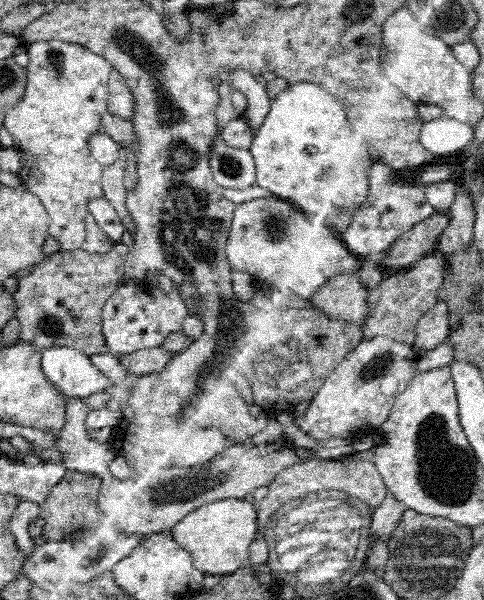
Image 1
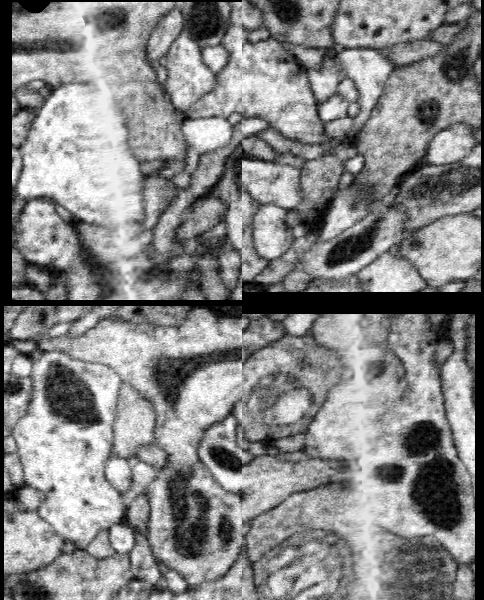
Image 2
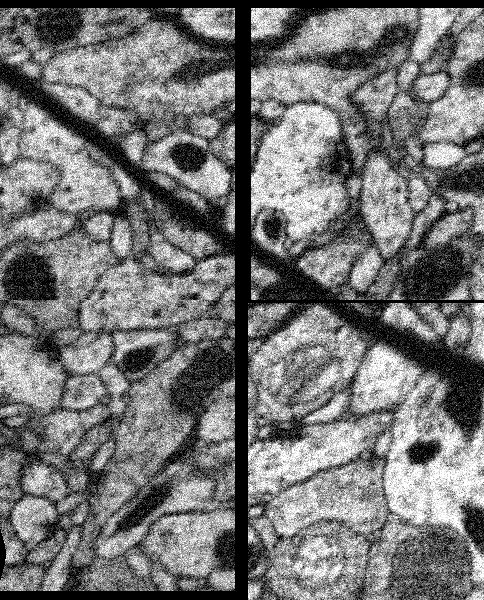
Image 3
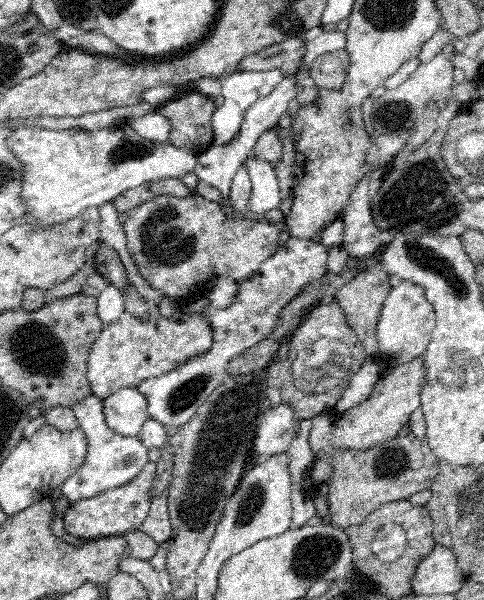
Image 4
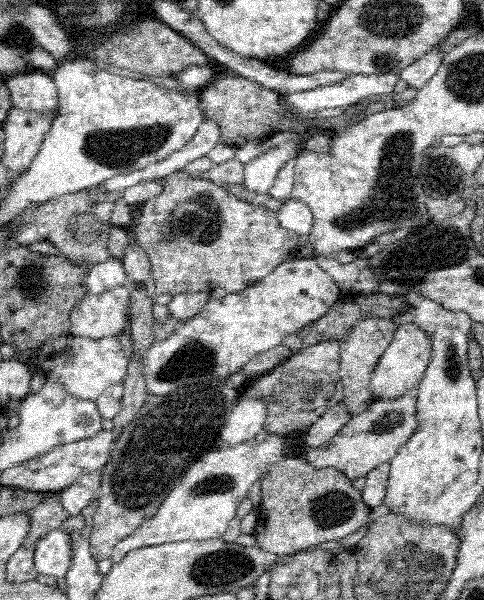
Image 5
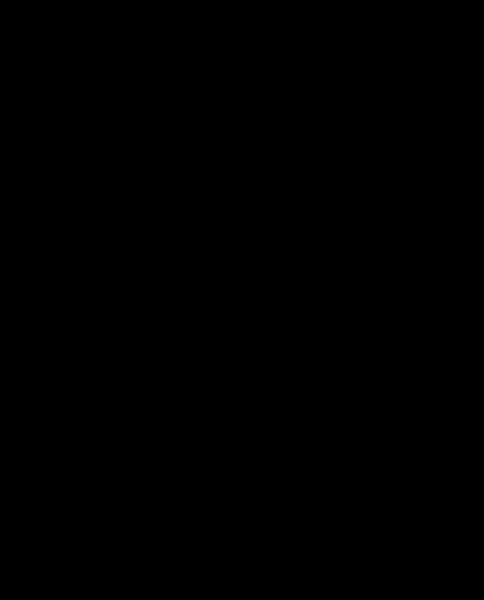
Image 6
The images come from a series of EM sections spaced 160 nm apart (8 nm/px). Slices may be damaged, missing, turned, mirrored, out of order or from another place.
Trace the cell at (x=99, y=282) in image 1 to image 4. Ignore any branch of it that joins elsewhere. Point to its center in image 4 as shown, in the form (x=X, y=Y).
(x=42, y=354)

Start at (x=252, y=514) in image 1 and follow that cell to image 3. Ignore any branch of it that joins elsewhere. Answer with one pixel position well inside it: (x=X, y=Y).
(x=190, y=544)

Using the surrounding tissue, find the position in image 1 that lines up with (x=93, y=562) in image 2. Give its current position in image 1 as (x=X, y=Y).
(x=85, y=256)

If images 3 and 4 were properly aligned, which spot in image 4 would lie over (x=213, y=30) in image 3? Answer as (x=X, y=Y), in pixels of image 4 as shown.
(x=139, y=28)

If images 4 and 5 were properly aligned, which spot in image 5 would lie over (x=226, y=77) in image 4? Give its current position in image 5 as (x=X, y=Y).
(x=296, y=83)

